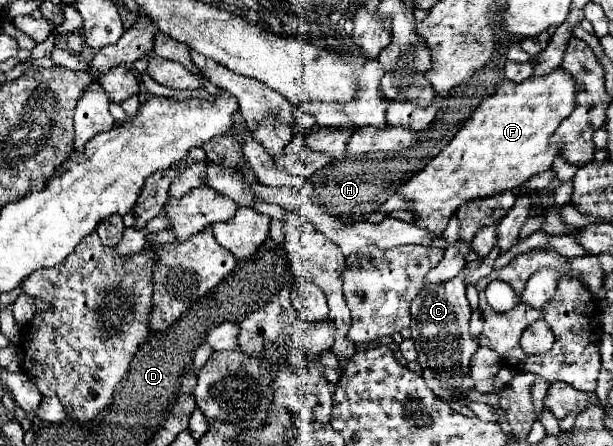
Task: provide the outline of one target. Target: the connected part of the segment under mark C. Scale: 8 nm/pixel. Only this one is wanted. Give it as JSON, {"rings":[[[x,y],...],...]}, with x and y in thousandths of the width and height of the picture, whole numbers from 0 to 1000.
{"rings":[[[744,617],[741,626],[715,639],[692,639],[679,670],[672,675],[672,760],[682,787],[682,814],[688,827],[763,827],[770,791],[780,783],[780,765],[767,756],[763,720],[767,720],[767,679],[760,670],[757,617]]]}

